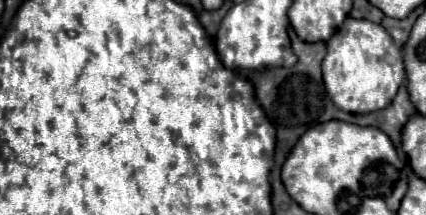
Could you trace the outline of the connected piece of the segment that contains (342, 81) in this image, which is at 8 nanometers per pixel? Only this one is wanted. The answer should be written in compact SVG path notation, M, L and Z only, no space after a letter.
M347 17L327 41L327 55L321 69L327 95L347 113L371 113L387 107L405 81L403 55L391 35L377 23L353 17Z

